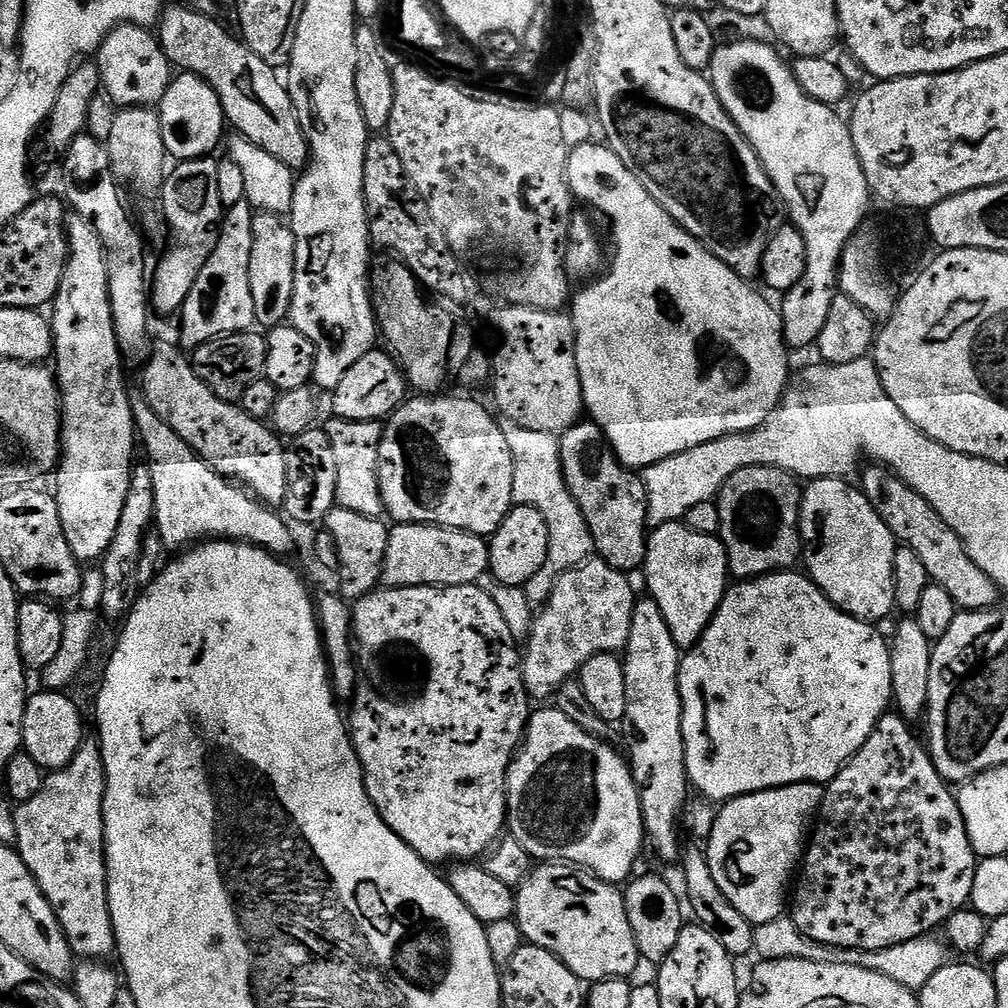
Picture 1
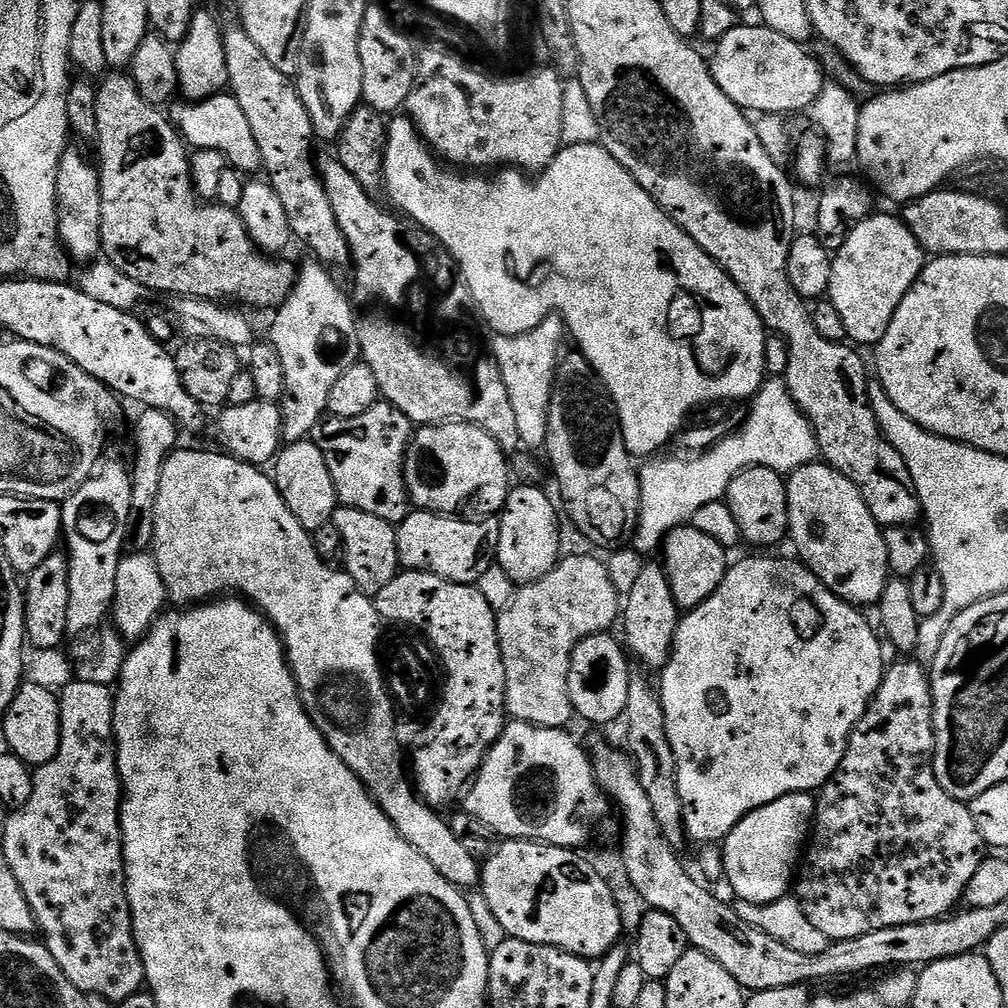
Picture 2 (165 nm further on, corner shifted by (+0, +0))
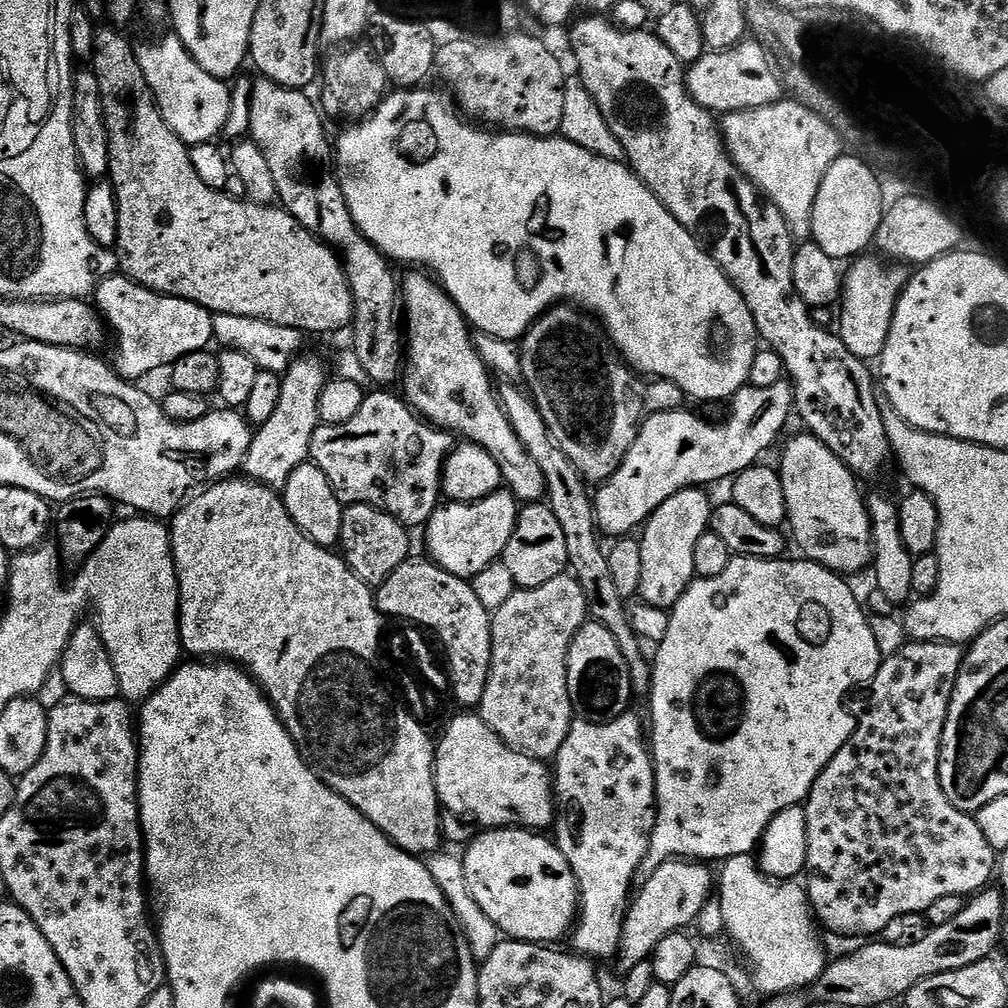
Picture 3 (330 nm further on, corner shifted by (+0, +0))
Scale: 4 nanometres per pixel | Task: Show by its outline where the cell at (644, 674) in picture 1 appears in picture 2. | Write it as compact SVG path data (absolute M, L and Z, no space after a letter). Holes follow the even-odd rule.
M652 562L645 563L634 586L626 589L626 599L622 604L623 639L626 641L627 651L635 659L637 656L645 664L641 665L648 670L663 670L668 665L668 659L672 657L672 644L676 641L676 627L682 619L682 609L672 593L672 583L667 571L660 564L659 566Z

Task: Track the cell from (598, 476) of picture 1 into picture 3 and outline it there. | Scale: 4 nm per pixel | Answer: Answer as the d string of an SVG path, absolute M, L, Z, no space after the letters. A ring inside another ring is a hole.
M553 306L543 312L519 341L520 375L536 409L542 414L556 444L574 462L574 466L589 482L609 480L622 466L622 458L634 446L640 426L654 412L670 412L681 407L680 387L669 380L657 379L647 388L645 377L624 363L619 352L605 339L606 333L591 315L576 306Z

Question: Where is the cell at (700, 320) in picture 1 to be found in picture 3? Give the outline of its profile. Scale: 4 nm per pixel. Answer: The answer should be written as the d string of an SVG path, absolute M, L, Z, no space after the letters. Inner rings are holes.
M428 87L393 91L384 97L384 101L363 123L356 122L345 127L348 129L341 134L340 141L335 141L334 163L340 177L340 188L348 203L352 221L365 240L384 253L389 261L401 260L404 264L412 264L408 266L431 269L435 279L447 290L448 297L460 307L477 333L485 332L499 340L519 341L543 312L567 302L572 306L582 306L585 313L598 318L607 339L629 368L648 378L669 380L680 387L685 397L727 401L748 384L750 366L758 351L758 333L742 294L728 279L724 269L708 255L700 241L673 218L670 210L662 206L659 198L636 177L627 163L590 154L590 150L582 150L582 146L565 140L559 134L528 136L525 132L495 132L477 126L465 119L447 91L435 92Z

